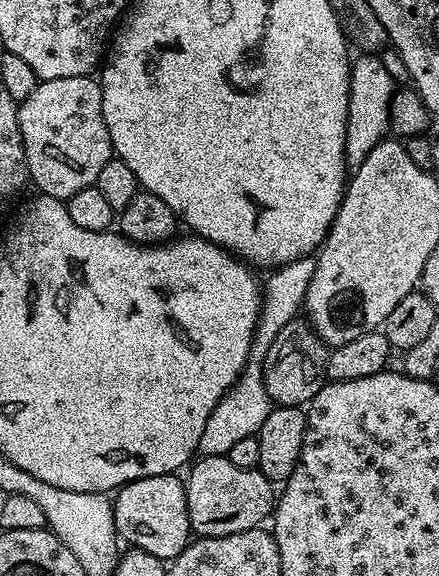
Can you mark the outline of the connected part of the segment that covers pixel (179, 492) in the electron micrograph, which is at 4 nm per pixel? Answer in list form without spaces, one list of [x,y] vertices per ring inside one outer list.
[[[157,474],[131,480],[114,493],[113,505],[115,531],[130,547],[145,550],[158,560],[175,560],[193,539],[187,505],[187,486],[178,475]]]

